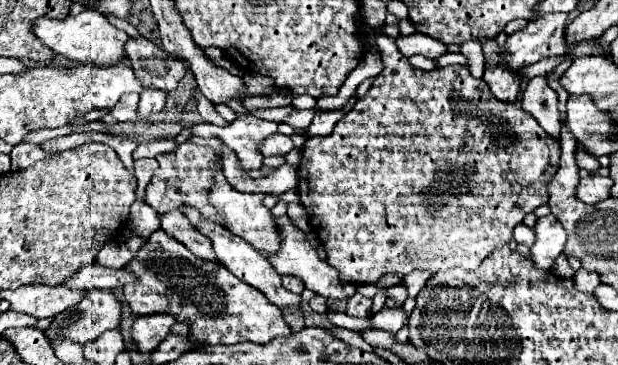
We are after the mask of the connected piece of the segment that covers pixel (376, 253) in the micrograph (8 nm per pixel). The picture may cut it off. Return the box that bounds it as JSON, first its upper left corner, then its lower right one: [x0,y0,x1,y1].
[296,30,560,284]

